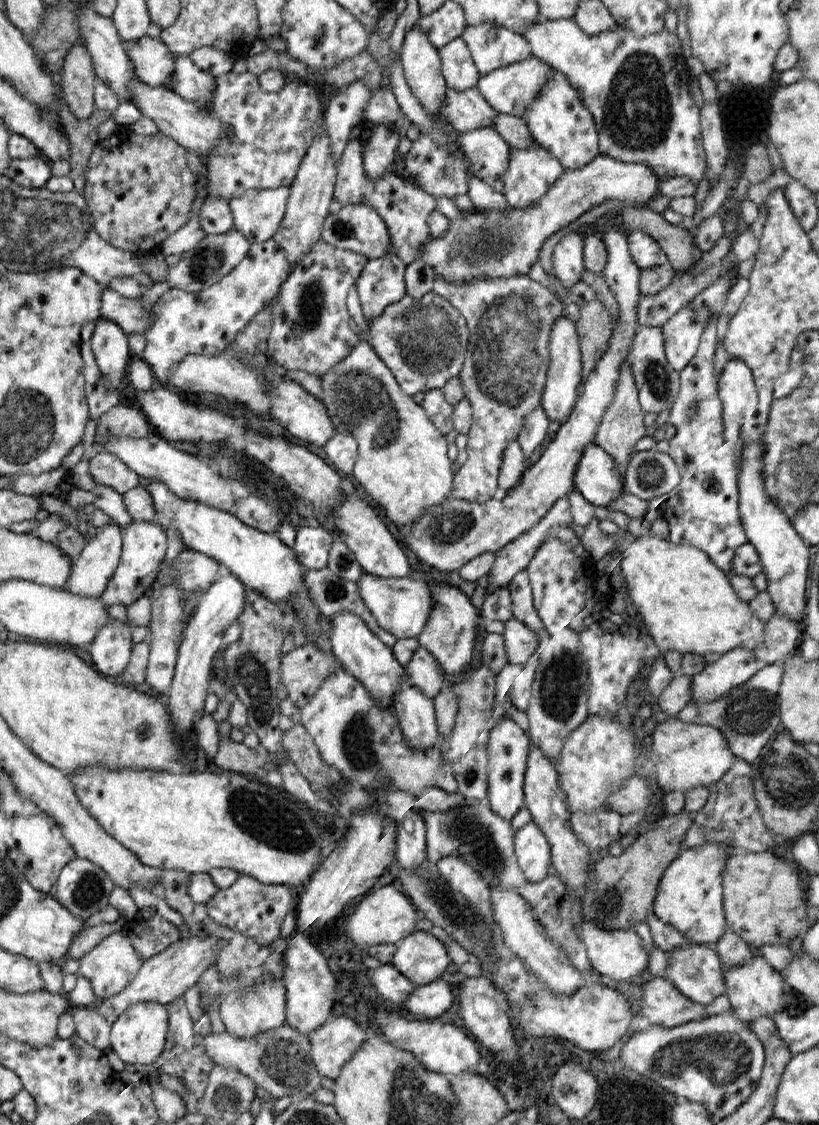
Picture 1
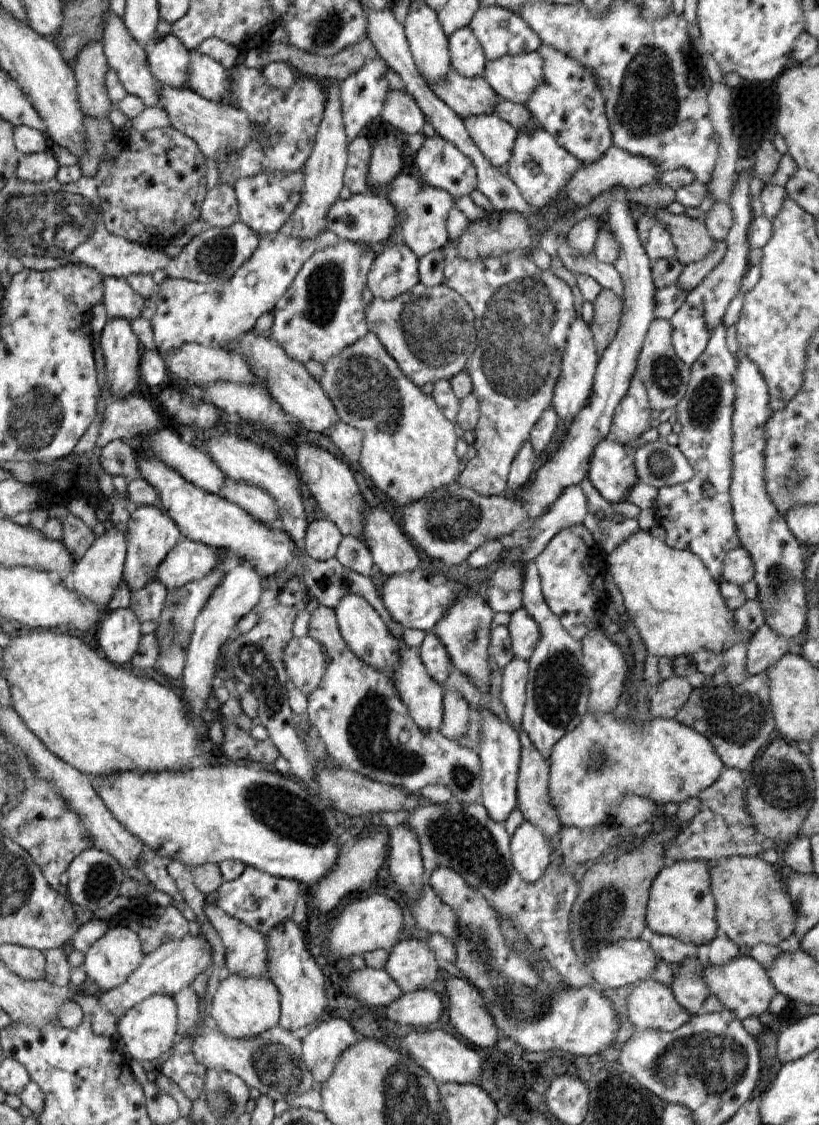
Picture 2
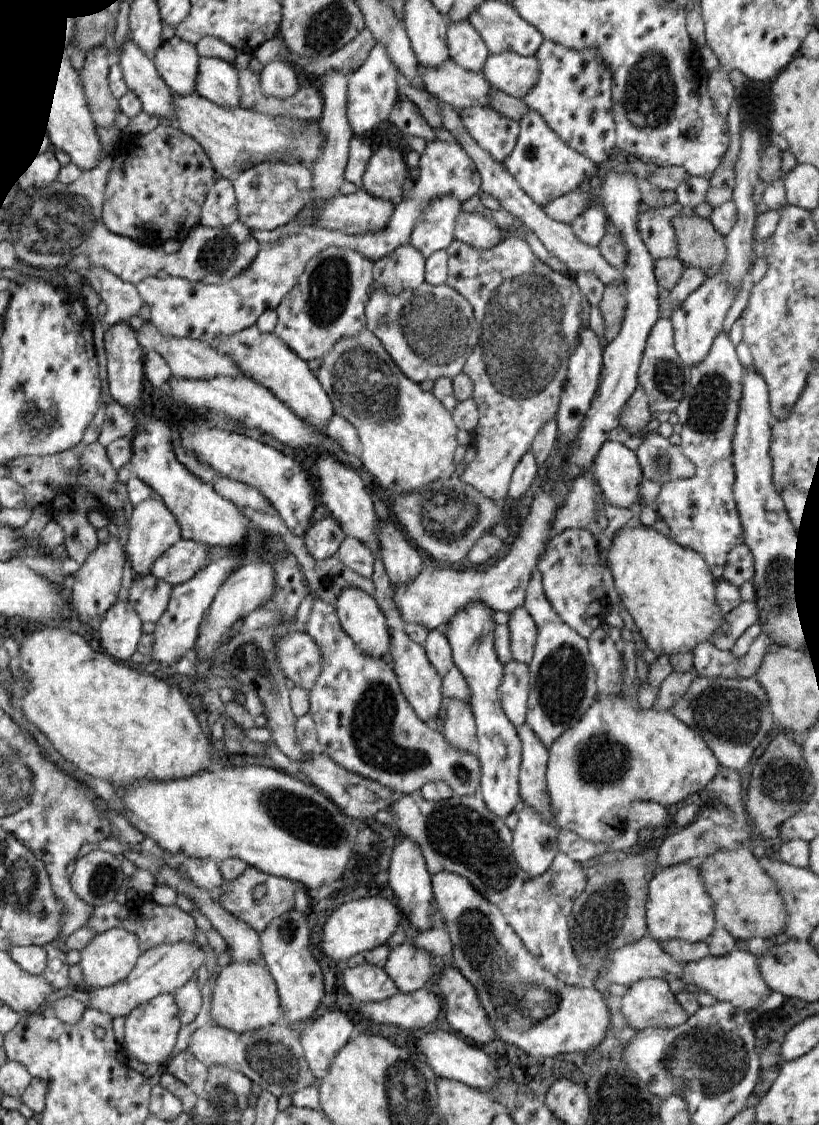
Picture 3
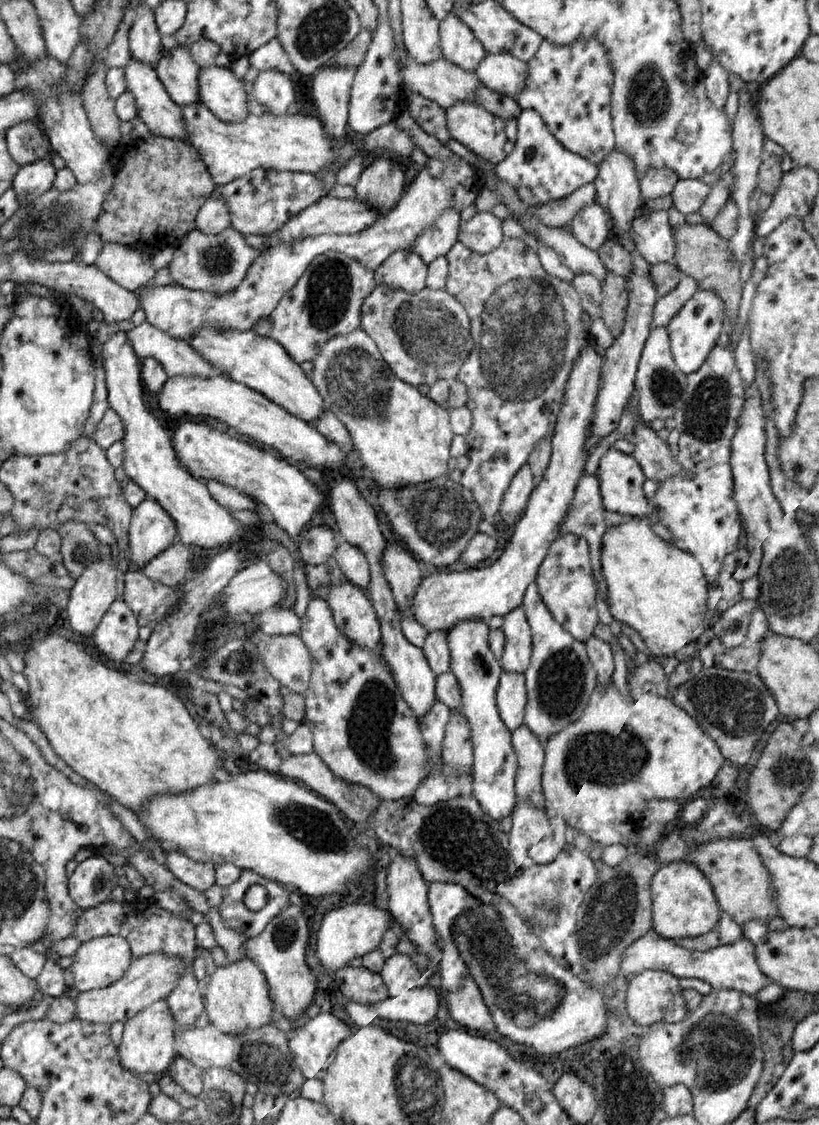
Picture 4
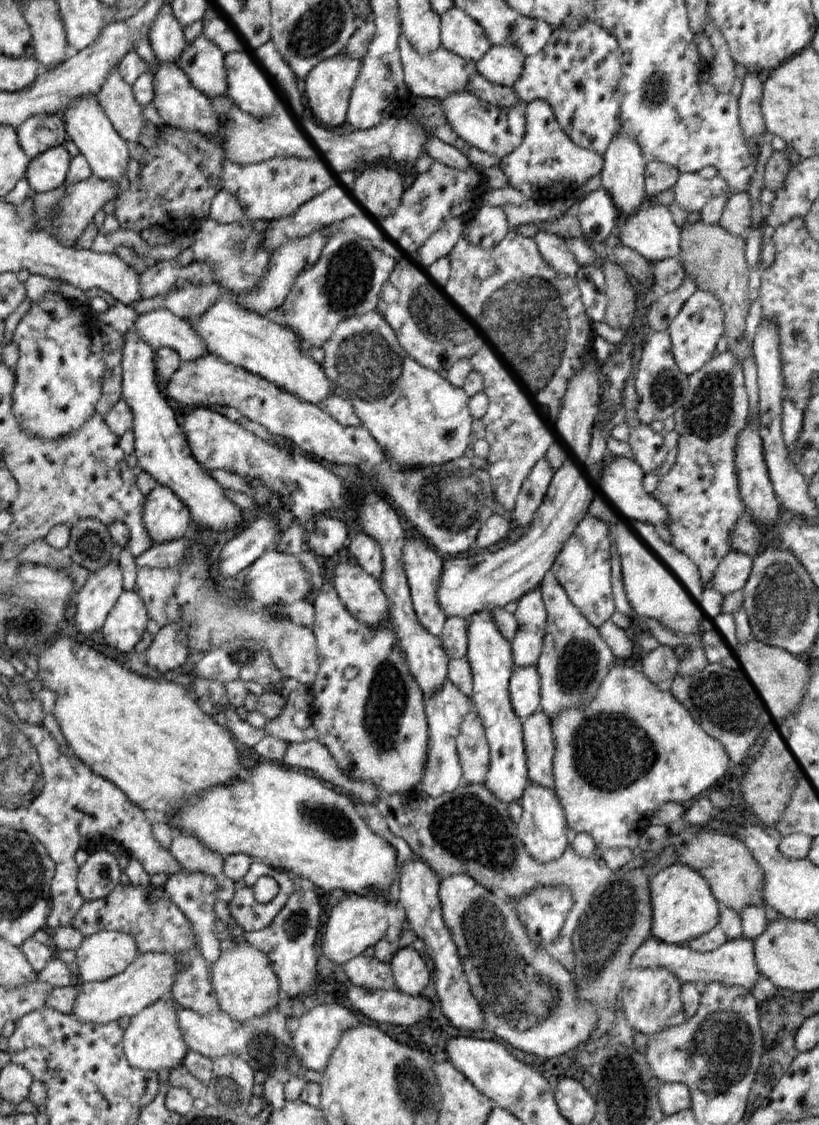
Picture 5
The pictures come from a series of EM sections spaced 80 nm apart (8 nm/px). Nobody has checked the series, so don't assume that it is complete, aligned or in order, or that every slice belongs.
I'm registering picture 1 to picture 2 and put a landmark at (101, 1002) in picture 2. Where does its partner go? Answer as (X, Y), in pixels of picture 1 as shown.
(94, 1009)

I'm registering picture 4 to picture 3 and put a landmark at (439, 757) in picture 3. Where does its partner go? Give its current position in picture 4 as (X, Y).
(434, 763)

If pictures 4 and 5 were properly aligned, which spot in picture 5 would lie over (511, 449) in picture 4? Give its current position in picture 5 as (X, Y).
(530, 432)

